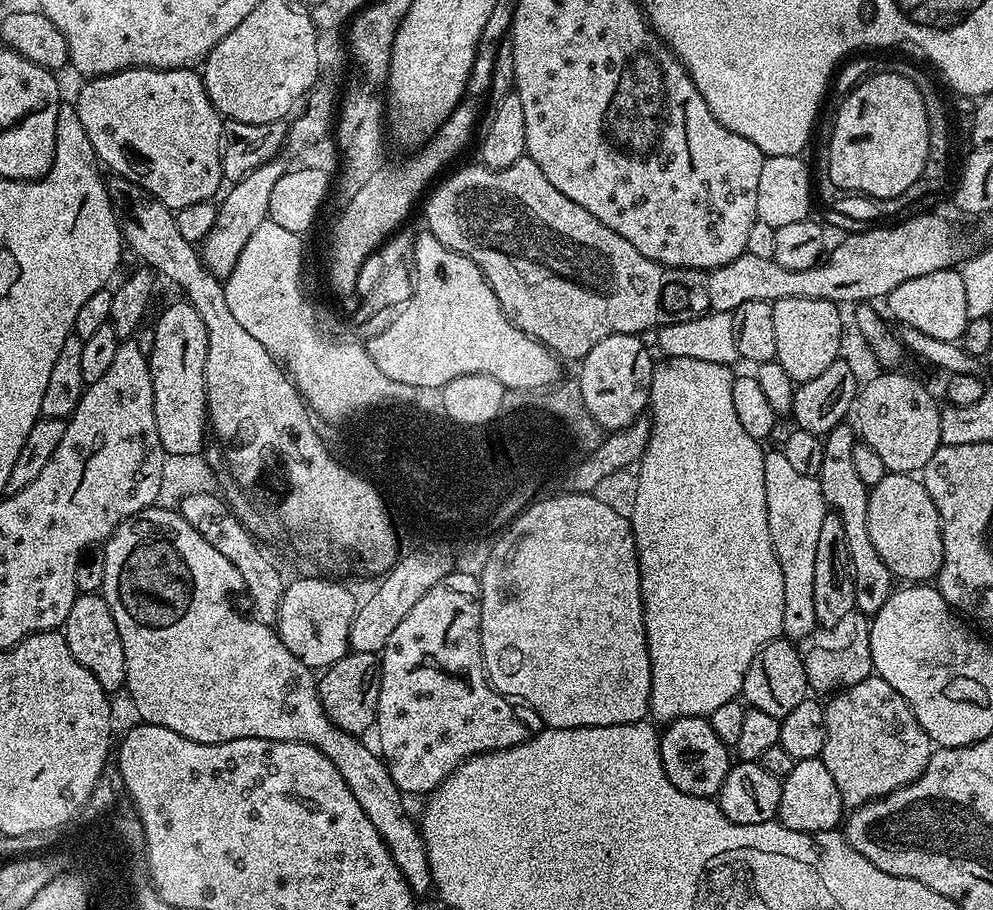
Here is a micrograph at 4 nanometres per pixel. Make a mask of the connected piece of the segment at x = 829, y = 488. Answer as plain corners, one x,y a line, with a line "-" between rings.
847,423
839,424
833,432
823,437
824,461
818,479
825,504
838,514
838,518
842,518
843,529
846,530
846,543
849,544
852,555
855,611
865,612
865,617
871,618
878,610
882,610
882,606
886,605
893,594
894,577
886,562
882,562
878,550
874,550
874,542
870,542
870,526
866,522
870,488
862,482
862,478
858,478
858,473
854,470
852,455
854,446
858,443
858,436
851,427
850,429
848,427

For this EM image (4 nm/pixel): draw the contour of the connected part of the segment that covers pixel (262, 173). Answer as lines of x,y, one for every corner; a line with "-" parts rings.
277,158
250,170
250,174
246,174
229,187
232,189
228,193
223,193
224,201
219,201
214,222
207,238
202,242
202,261
213,275
221,278
230,275
234,270
234,262
238,262
238,254
242,254
250,234
254,234
254,230
258,230
258,226
262,226
262,222
268,219
270,193
273,192
278,178
282,178
286,171
286,164
282,161
283,159

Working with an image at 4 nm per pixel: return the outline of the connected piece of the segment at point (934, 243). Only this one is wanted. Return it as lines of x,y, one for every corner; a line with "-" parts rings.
526,154
514,162
514,166
502,170
473,162
469,168
460,168
453,176
447,176
427,193
423,201
427,231
438,238
442,246
461,252
474,261
494,290
508,319
565,361
583,360
588,351
602,342
602,338
614,334
640,336
663,324
690,322
712,312
733,313
742,302
772,304
782,298
822,298
841,306
876,302
879,296
880,299
888,297
894,286
910,282
910,278
934,274
934,270
943,268
956,268
966,256
960,245
960,236
952,229
950,221
940,216
909,215
904,218
909,220
901,224
892,224
889,228
868,226
865,232
846,237
819,264
806,270
786,270
778,266
776,260
757,258
749,252
743,252
734,258
734,262
717,268
665,268
646,258
646,254
641,254
635,246
630,246
622,234
614,234
610,226
602,226
590,210
582,210
578,202
570,202
570,198
566,198
566,194
557,190
546,179
546,174
542,174
542,166

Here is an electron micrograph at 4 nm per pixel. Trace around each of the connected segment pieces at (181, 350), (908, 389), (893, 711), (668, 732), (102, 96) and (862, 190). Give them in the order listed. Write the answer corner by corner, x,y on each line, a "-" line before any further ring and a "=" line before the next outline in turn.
187,302
172,304
156,320
156,329
152,332
152,352
148,356
148,365
152,371
154,386
154,418
158,426
158,438
165,453
170,456
199,456
205,451
204,428
209,427
207,391
204,389
204,371
206,370
207,332
206,322
=
884,370
881,376
863,381
856,393
854,405
855,427
863,443
882,457
888,472
916,474
924,469
926,462
934,458
941,446
941,405
915,380
901,370
=
873,674
857,685
837,691
831,699
824,704
826,742
822,759
826,770
830,770
830,775
834,777
838,794
842,794
845,809
861,808
868,800
877,800
914,782
922,770
926,770
934,751
932,739
924,733
918,718
914,718
914,710
910,710
906,698
902,698
902,694
898,694
890,682
=
683,716
671,721
668,728
659,733
660,757
666,770
666,778
678,786
678,790
687,796
719,797
720,787
730,767
729,749
714,734
711,719
702,716
=
127,68
114,74
93,76
85,79
81,84
84,85
81,86
80,93
74,97
78,122
82,122
82,130
86,130
86,138
90,138
90,146
94,146
97,160
109,173
121,176
124,180
138,185
139,188
146,189
150,195
158,198
158,202
162,202
167,208
173,210
194,206
194,202
212,200
215,197
215,192
218,191
217,193
219,193
221,191
220,184
222,185
224,175
222,174
222,162
220,161
220,146
225,121
210,102
210,98
206,94
204,77
199,71
191,68
=
898,70
869,75
849,91
840,109
836,112
836,121
832,124
832,137
828,140
828,165
826,171
834,184
847,194
870,196
872,199
894,198
902,190
914,186
924,175
924,167
930,154
930,122
926,118
926,102
910,82

